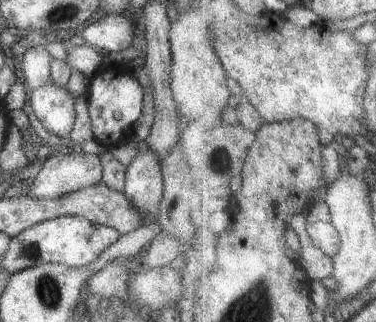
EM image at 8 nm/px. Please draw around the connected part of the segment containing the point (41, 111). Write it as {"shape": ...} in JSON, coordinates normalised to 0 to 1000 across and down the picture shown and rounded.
{"shape":[[[138,255],[120,258],[77,289],[77,320],[88,354],[130,416],[181,429],[199,363],[184,289]]]}

